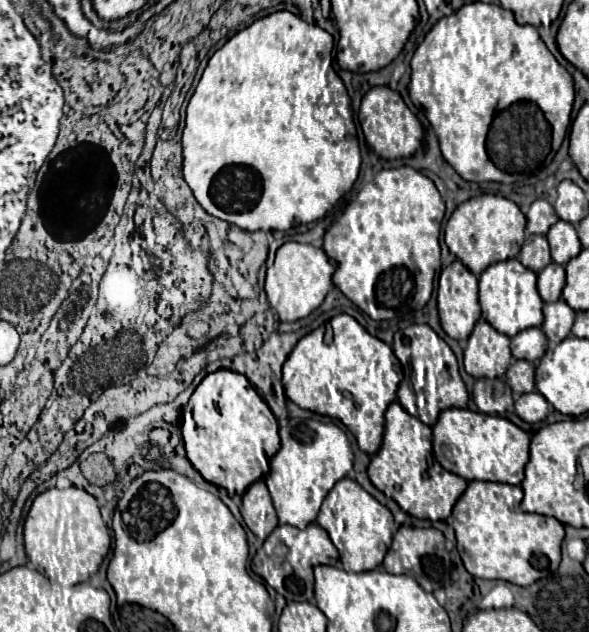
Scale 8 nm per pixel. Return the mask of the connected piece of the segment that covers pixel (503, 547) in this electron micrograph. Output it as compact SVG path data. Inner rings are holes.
M472 480L454 504L450 524L456 532L462 562L472 576L530 586L558 568L564 526L556 518L522 512L520 500L520 486Z

